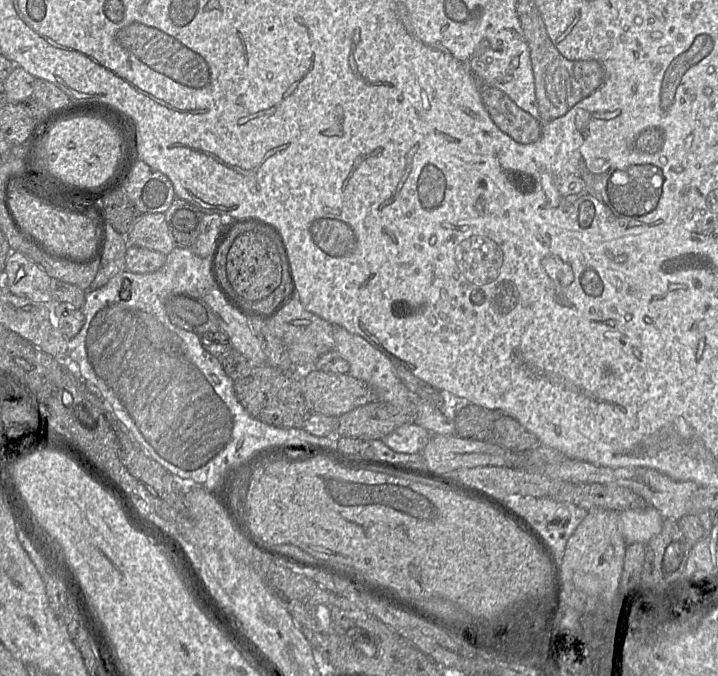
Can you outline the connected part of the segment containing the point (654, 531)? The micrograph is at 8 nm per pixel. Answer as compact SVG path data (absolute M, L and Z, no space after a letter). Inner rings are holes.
M651 506L618 513L618 527L627 546L632 543L647 544L661 532L663 522L664 518Z

